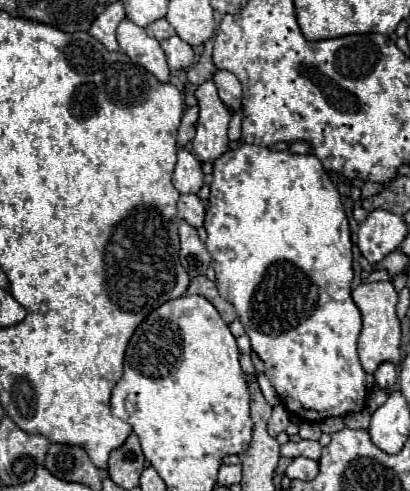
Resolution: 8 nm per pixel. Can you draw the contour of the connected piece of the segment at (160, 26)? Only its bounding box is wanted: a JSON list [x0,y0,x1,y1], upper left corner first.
[146,18,174,42]

